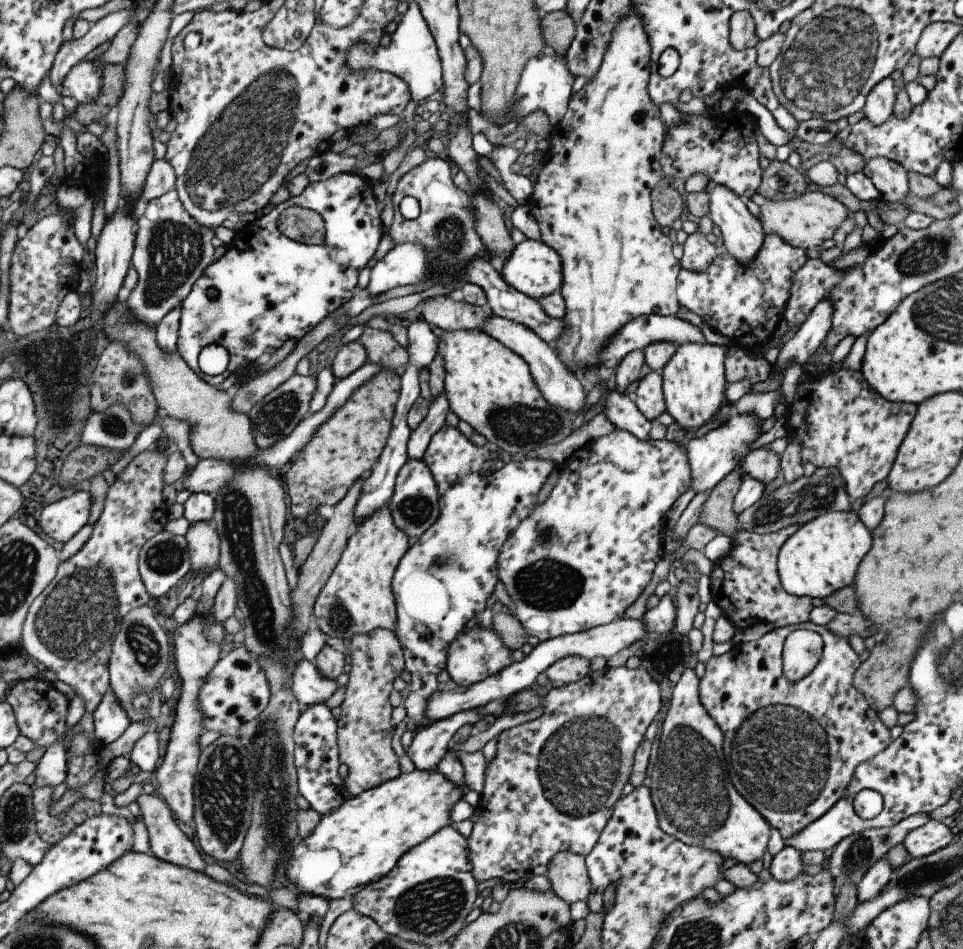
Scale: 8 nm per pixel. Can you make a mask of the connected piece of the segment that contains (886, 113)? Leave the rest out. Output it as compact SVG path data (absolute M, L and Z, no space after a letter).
M890 77L879 81L866 96L862 112L864 118L872 125L885 122L892 115L892 106L895 100L897 88Z

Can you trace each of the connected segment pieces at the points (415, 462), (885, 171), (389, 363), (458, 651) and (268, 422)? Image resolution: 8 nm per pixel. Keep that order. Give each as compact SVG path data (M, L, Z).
M409 459L398 470L387 502L393 522L407 536L421 536L438 517L438 494L430 470L422 459Z
M886 156L869 158L860 170L879 191L879 198L885 204L901 201L909 194L908 172L896 160Z
M366 327L356 340L366 350L367 362L397 374L406 366L406 348L400 346L389 331Z
M475 625L470 630L463 628L449 643L444 669L456 686L468 687L511 664L509 654L511 654L511 650L503 645L502 638L495 633L493 628L482 628Z
M293 373L285 382L258 400L248 410L251 436L259 449L268 449L278 440L285 438L307 416L308 402L315 390L315 380L311 376Z

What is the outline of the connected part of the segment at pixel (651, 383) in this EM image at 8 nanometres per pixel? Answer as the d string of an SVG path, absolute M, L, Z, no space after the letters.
M651 371L637 380L637 388L635 388L632 401L649 422L665 412L662 376L659 372Z

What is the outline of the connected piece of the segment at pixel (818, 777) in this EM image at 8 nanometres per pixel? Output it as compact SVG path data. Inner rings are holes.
M807 620L799 625L787 625L771 629L753 641L734 643L728 652L718 656L711 655L704 663L704 674L698 682L698 699L724 734L722 756L726 765L725 773L729 777L733 788L743 797L743 800L746 800L768 822L769 826L778 830L781 838L787 838L798 833L799 830L805 828L810 822L816 821L823 813L826 813L835 803L842 801L845 798L846 788L855 766L861 761L873 758L891 742L889 729L881 723L881 720L877 719L877 712L869 708L865 697L858 690L855 690L852 685L853 673L859 666L863 656L856 654L851 649L846 638L834 636L826 626L816 625ZM799 629L807 629L817 633L822 638L822 651L815 668L798 681L791 682L783 676L780 652L782 651L785 637L790 632Z

